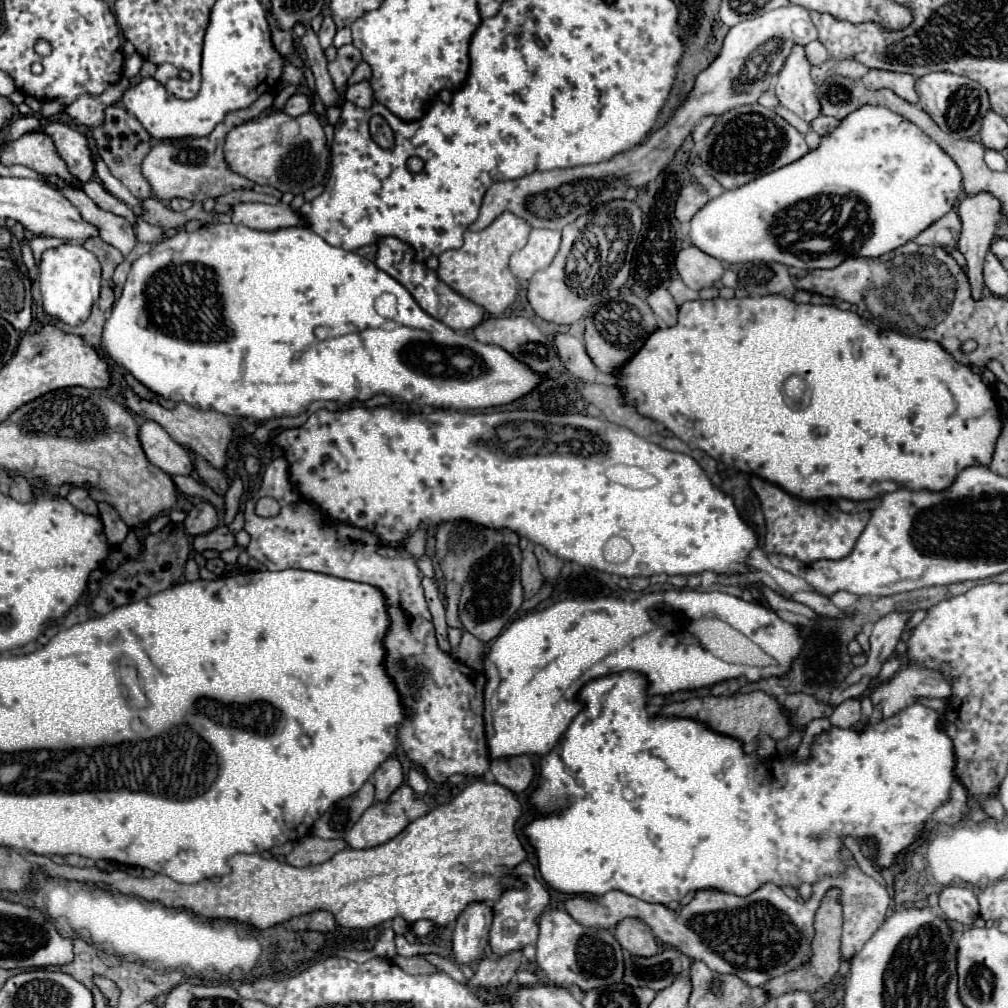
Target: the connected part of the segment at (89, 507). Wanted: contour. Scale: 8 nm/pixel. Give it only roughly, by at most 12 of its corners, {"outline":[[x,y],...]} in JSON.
{"outline":[[73,488],[67,494],[75,508],[97,514],[97,504],[87,488]]}

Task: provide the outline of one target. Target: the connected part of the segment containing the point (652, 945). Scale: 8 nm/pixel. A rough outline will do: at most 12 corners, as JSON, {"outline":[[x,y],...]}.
{"outline":[[639,918],[615,926],[615,938],[633,956],[659,950],[651,928]]}

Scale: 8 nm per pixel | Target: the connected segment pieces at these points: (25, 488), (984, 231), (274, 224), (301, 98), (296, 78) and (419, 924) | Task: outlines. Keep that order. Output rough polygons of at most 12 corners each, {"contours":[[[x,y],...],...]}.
{"contours":[[[23,476],[11,484],[9,496],[27,502],[33,496],[31,484]],[[989,192],[969,194],[957,214],[973,296],[983,294],[983,262],[1003,220]],[[283,202],[235,204],[233,224],[255,230],[305,226]],[[293,94],[283,112],[289,116],[313,110],[309,94]],[[285,62],[283,80],[289,84],[301,84],[303,72]],[[417,920],[411,930],[417,938],[429,934],[437,926],[431,920]]]}

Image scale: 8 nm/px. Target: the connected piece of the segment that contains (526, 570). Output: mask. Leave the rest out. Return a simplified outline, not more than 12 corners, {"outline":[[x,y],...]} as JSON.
{"outline":[[523,552],[521,584],[525,598],[533,598],[543,586],[537,558]]}

